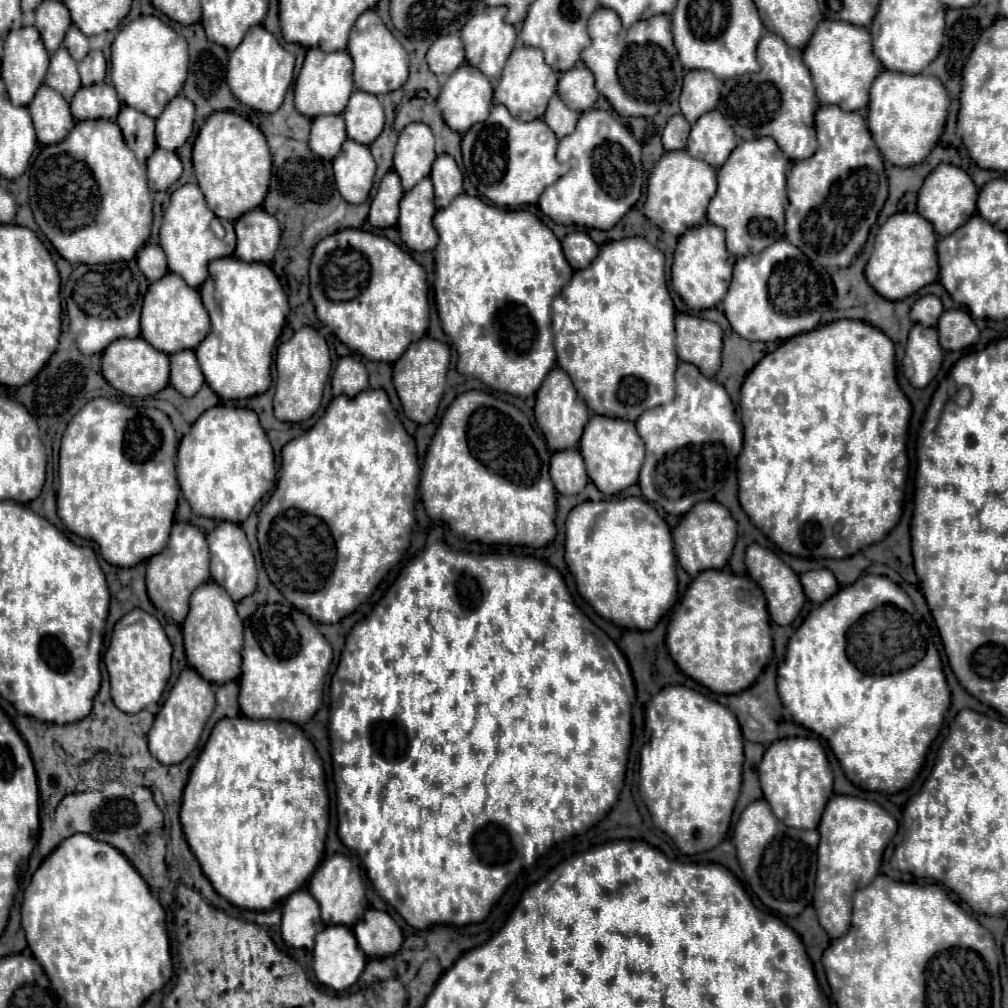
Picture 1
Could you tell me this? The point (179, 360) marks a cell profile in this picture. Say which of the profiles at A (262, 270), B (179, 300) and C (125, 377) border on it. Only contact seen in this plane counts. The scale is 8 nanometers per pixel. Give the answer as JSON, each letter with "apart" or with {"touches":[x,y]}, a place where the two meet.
{"A":{"touches":[199,365]},"B":{"touches":[181,351]},"C":{"touches":[169,369]}}

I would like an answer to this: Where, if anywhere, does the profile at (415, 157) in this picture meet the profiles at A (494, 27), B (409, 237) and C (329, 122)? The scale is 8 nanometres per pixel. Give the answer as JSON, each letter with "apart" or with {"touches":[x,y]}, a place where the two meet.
{"A":"apart","B":{"touches":[417,183]},"C":"apart"}

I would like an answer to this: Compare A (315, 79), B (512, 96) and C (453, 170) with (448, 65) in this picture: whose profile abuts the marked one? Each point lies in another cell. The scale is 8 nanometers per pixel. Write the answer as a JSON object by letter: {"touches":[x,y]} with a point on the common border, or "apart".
{"A":"apart","B":"apart","C":"apart"}

